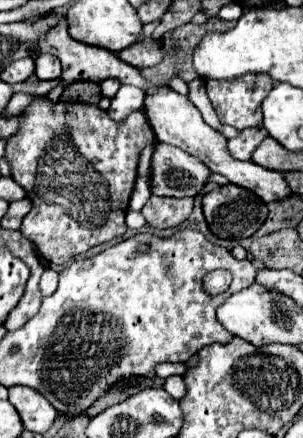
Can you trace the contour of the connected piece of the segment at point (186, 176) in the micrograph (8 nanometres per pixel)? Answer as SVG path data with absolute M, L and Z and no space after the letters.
M157 142L151 158L151 192L157 196L197 196L211 170L179 150L177 146Z

